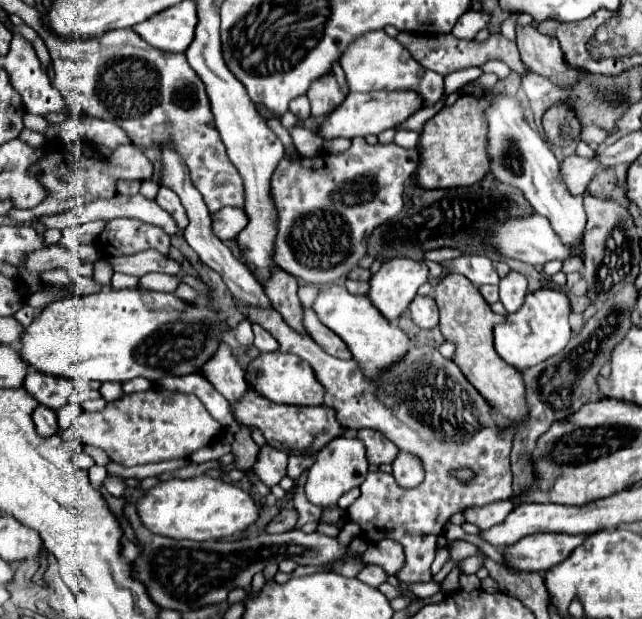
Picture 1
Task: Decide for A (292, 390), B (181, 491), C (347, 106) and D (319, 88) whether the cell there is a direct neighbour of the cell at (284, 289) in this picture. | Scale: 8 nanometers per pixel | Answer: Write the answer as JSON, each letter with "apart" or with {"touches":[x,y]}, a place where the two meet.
{"A":"apart","B":"apart","C":"apart","D":"apart"}

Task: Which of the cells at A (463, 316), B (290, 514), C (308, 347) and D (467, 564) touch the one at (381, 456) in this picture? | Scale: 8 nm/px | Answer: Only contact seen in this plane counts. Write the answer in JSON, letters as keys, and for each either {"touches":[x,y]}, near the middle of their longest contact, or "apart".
{"A":"apart","B":"apart","C":{"touches":[383,434]},"D":"apart"}

